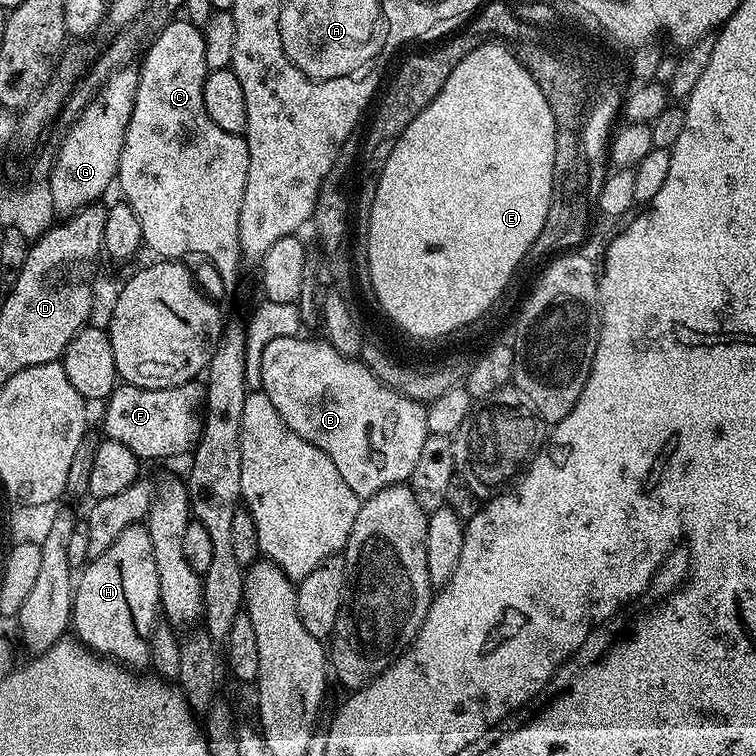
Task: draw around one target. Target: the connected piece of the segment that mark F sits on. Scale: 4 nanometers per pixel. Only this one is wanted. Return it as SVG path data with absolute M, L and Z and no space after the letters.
M189 382L182 386L170 386L162 390L139 388L133 384L117 383L116 389L108 397L104 408L103 435L114 442L122 442L141 461L160 460L163 456L176 456L179 452L187 453L200 438L202 423L202 405L204 389L199 383Z

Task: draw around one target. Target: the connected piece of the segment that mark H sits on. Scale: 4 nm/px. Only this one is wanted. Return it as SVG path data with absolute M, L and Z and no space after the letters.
M139 523L122 530L122 534L114 538L110 547L81 572L84 573L81 576L79 573L72 597L70 628L75 639L79 640L84 647L92 649L97 656L107 656L110 660L140 670L143 664L145 666L149 663L151 636L158 627L158 613L160 612L158 566L154 566L154 546L150 546L150 534L147 527Z

